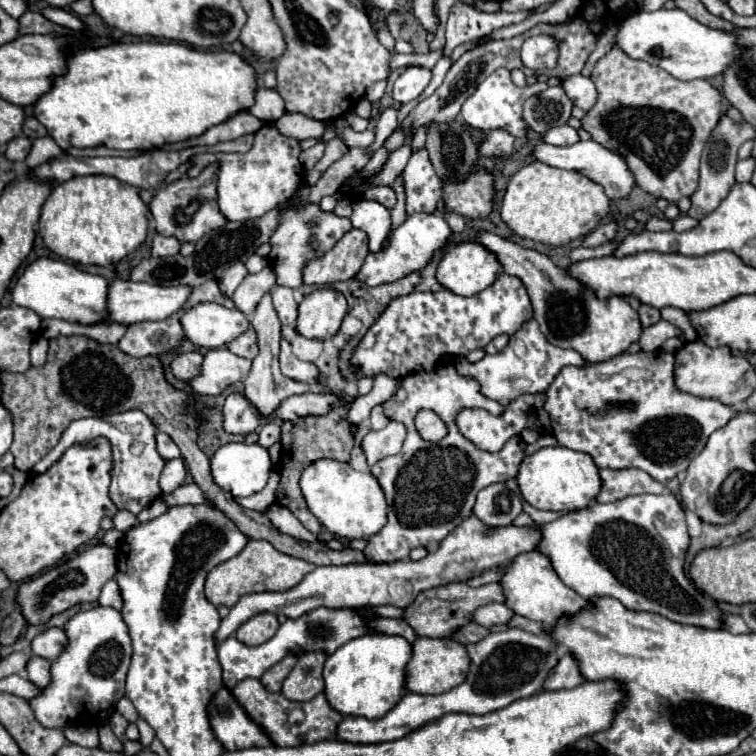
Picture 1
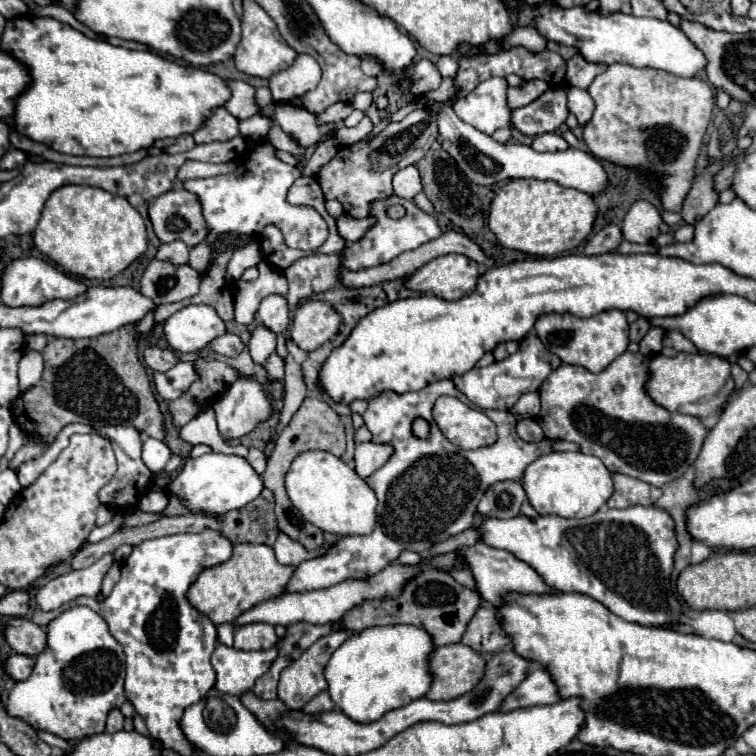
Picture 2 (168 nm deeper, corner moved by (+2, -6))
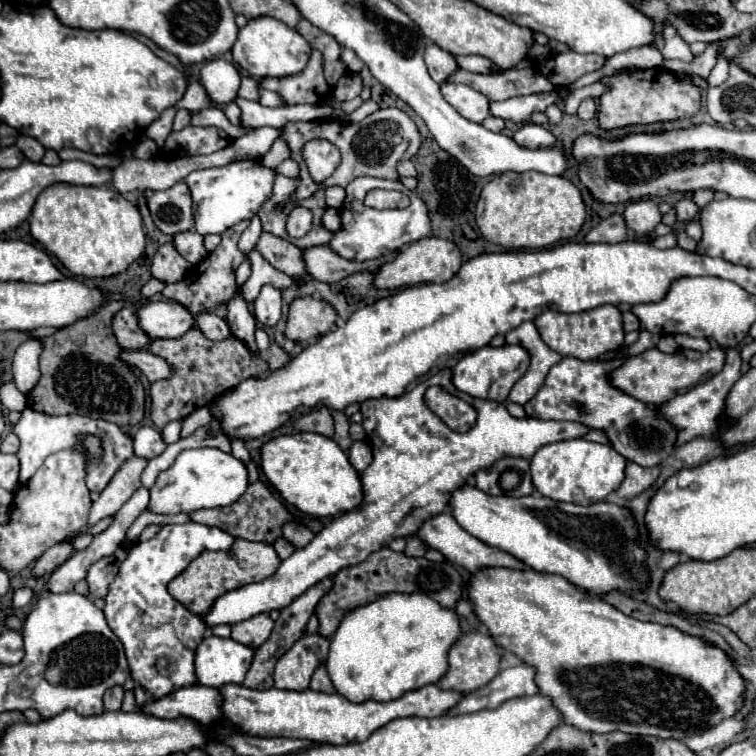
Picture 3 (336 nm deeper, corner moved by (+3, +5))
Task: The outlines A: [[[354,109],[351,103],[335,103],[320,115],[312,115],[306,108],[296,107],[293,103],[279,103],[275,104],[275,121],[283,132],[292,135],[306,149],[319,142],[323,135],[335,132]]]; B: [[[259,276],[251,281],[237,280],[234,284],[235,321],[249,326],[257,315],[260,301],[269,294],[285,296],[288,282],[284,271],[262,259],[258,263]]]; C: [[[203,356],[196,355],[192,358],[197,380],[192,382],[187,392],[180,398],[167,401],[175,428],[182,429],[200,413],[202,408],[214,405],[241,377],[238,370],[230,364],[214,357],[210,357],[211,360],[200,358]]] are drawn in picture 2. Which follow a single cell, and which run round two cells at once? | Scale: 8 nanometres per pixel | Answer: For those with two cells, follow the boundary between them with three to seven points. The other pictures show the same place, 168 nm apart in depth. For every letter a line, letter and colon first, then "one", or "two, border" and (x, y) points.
A: two, border (316, 115), (315, 119), (320, 124), (333, 122), (337, 126)
B: one
C: one

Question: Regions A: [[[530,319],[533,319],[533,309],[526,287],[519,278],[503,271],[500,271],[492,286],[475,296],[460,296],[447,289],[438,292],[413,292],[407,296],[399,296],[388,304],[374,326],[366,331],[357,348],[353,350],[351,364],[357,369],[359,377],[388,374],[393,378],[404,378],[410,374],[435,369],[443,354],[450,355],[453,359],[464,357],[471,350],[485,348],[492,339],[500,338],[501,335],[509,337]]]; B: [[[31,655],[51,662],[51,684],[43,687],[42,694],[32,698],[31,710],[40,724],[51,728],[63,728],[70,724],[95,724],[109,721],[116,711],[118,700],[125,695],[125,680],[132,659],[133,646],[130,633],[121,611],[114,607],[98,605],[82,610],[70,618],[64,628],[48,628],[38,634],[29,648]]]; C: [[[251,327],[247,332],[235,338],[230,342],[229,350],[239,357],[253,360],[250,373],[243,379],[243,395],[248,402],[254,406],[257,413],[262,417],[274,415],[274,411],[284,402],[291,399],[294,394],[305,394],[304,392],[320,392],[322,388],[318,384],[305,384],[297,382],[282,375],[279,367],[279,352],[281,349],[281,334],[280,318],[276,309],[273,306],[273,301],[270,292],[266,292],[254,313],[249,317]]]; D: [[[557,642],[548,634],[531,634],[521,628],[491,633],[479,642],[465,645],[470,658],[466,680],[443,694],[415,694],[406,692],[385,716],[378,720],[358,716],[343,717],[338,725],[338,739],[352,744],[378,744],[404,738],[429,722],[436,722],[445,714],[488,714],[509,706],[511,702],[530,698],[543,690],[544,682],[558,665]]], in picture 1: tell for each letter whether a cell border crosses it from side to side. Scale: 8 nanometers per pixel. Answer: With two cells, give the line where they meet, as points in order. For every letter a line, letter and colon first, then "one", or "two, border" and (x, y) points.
A: one
B: two, border (63, 629), (62, 631), (66, 637), (66, 647), (51, 663)
C: two, border (252, 326), (257, 338), (258, 347), (258, 353), (253, 359)
D: one

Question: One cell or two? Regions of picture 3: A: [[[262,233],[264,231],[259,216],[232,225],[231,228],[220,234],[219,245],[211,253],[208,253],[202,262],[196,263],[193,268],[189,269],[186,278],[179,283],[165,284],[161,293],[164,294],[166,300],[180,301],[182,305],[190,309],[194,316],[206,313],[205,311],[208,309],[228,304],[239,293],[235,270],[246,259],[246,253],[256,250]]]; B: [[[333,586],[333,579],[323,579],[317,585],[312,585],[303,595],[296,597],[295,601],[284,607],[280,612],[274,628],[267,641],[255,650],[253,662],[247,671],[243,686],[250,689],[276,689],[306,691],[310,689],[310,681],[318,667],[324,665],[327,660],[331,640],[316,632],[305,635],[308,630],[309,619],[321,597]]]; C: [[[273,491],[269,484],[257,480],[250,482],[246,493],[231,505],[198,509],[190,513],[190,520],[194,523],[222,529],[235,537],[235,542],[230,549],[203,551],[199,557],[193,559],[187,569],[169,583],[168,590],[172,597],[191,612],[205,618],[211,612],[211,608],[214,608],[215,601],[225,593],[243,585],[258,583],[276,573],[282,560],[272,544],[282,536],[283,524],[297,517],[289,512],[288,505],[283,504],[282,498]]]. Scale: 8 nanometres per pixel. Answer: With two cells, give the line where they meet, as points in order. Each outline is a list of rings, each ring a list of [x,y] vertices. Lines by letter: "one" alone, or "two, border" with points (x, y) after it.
A: two, border (250, 220), (237, 242), (237, 248), (245, 254)
B: two, border (305, 635), (301, 636), (274, 664), (272, 675), (274, 685)
C: two, border (235, 538), (242, 537), (247, 540), (261, 540), (271, 544)

